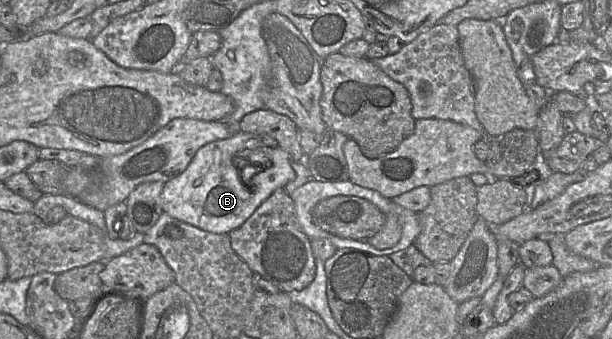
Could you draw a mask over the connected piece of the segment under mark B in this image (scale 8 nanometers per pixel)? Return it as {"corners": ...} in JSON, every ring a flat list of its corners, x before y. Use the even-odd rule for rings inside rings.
{"corners":[[236,130,232,137,216,140,200,148,181,174,164,183,161,205,163,213,167,213,177,220,207,232,228,234,239,228,275,190,284,188,295,177,296,173,292,168,289,154,278,146,276,140,268,135,256,135],[268,160,271,160,270,167,248,179,246,179,245,173,241,173,238,168,239,165,247,162,250,163,247,166,265,167]]}

